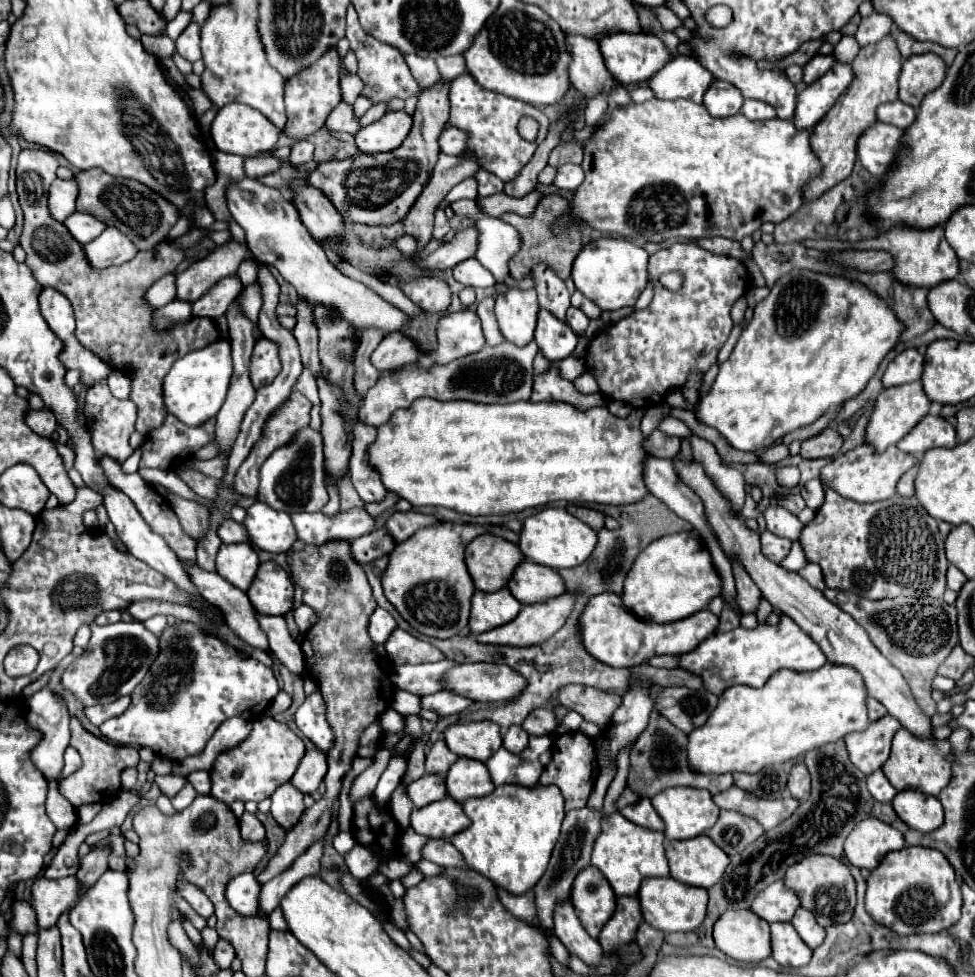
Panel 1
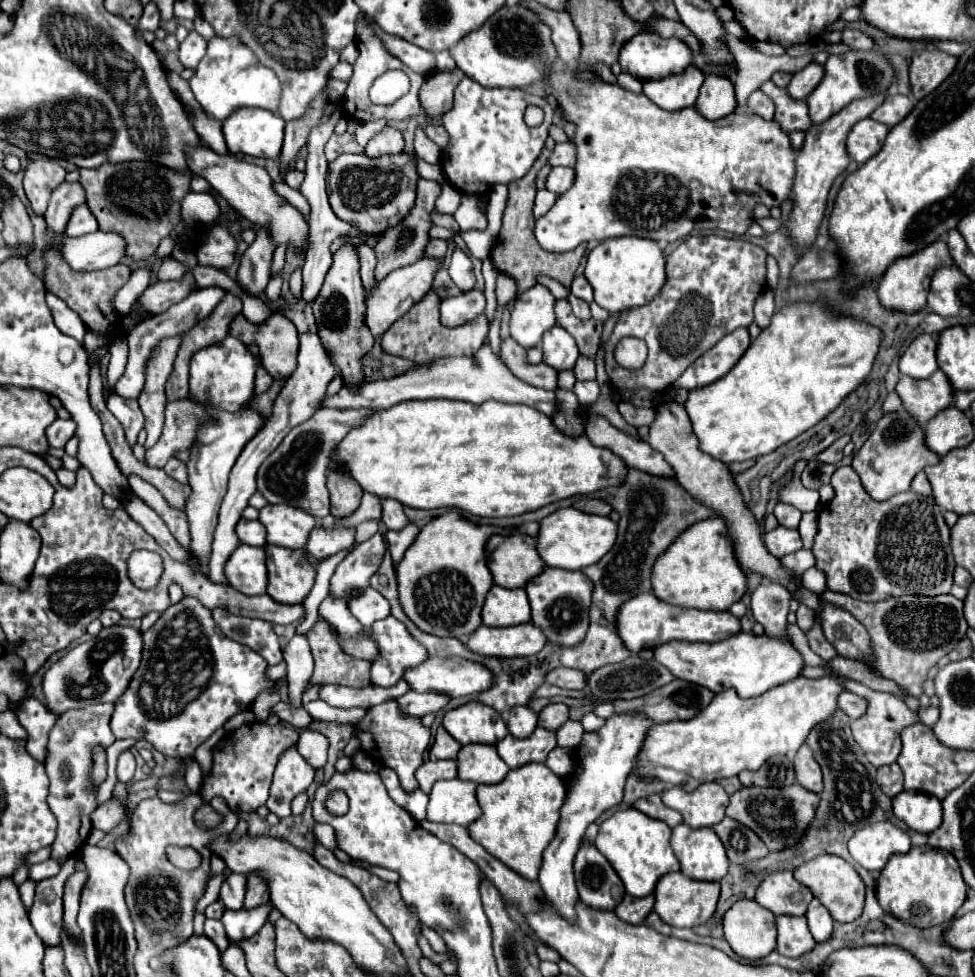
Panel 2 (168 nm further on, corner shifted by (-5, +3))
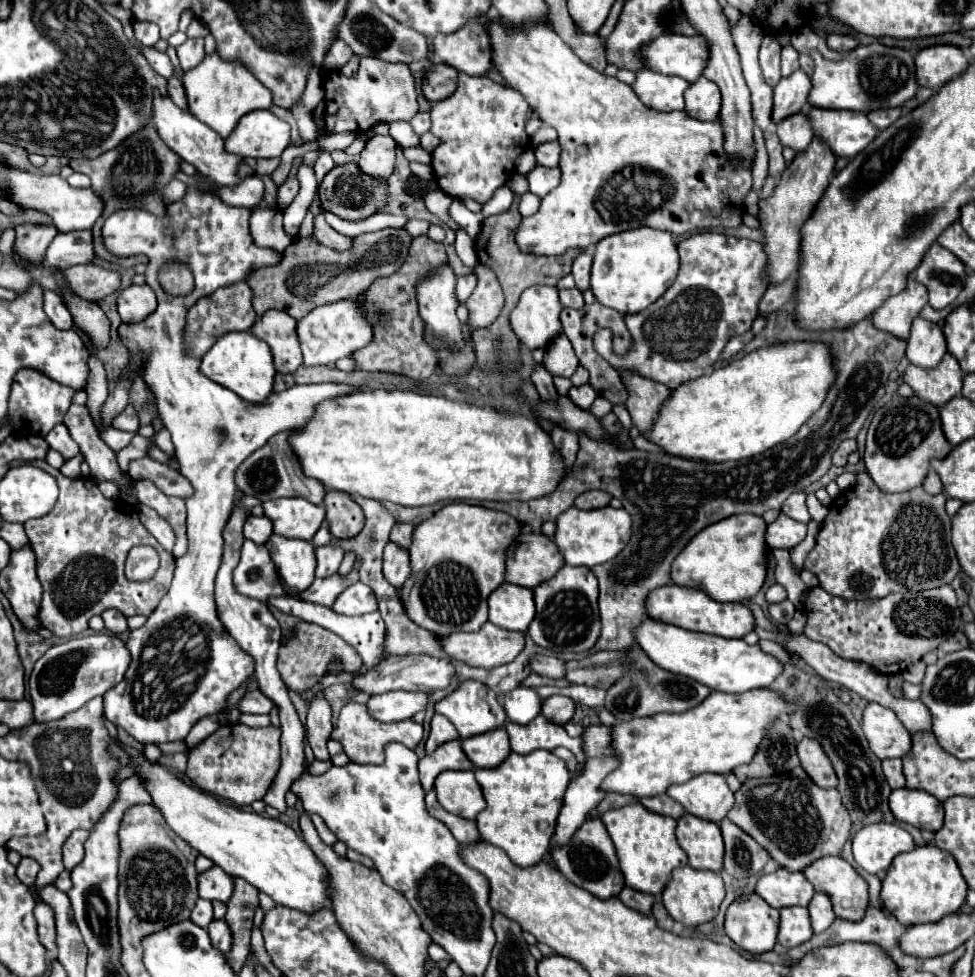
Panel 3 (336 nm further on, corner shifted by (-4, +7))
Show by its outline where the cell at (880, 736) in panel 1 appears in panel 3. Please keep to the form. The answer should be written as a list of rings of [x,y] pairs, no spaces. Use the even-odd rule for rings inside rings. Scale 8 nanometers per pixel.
[[[868,704],[862,718],[862,728],[872,752],[880,758],[902,758],[912,748],[910,732],[902,722],[883,706]]]

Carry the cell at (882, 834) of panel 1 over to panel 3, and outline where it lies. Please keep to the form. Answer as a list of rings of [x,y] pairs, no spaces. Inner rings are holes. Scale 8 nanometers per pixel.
[[[870,824],[856,832],[852,840],[852,852],[858,866],[868,874],[886,872],[894,856],[914,850],[912,836],[896,824]]]

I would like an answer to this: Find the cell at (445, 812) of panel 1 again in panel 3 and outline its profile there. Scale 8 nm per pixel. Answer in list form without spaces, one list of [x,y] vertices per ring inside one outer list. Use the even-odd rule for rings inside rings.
[[[446,772],[436,778],[438,802],[452,814],[474,820],[478,812],[486,808],[482,788],[474,778],[474,772]]]

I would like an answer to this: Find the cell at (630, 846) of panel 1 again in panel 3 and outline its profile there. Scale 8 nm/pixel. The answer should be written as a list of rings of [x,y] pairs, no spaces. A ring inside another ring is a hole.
[[[634,802],[634,804],[602,814],[602,822],[606,824],[608,834],[616,846],[620,870],[626,878],[628,888],[658,896],[670,882],[672,870],[688,864],[686,852],[676,842],[676,834],[674,834],[676,820],[674,818],[654,814],[646,810],[640,802]]]

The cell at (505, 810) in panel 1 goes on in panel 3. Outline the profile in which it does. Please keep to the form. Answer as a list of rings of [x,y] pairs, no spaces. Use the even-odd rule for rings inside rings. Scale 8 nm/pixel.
[[[534,750],[524,756],[510,752],[502,766],[496,766],[494,770],[474,770],[474,774],[488,804],[476,816],[482,840],[502,848],[518,866],[534,866],[544,860],[570,782],[566,762],[548,750]]]

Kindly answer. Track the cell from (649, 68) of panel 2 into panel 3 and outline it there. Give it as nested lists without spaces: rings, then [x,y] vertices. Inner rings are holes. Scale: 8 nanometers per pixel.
[[[664,34],[642,48],[646,66],[660,72],[682,76],[688,82],[696,82],[710,60],[710,46],[702,36]]]

